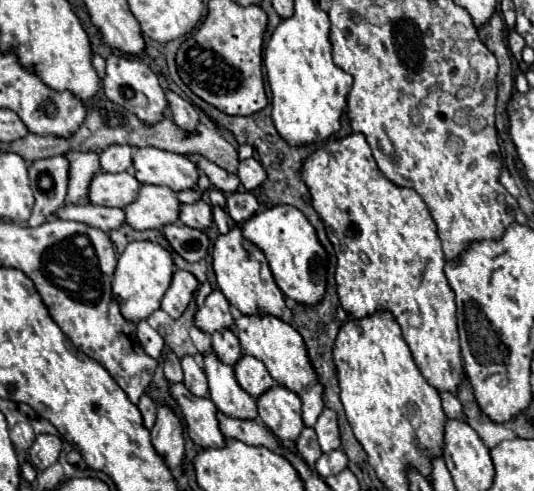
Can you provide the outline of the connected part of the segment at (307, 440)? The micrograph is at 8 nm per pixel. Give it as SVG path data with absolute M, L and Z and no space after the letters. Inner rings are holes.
M304 428L302 434L300 434L300 438L298 438L298 442L296 442L296 446L298 446L298 454L304 458L304 462L306 462L310 468L314 468L314 462L316 462L316 460L320 458L320 454L322 454L320 444L318 444L318 440L316 440L314 428Z

